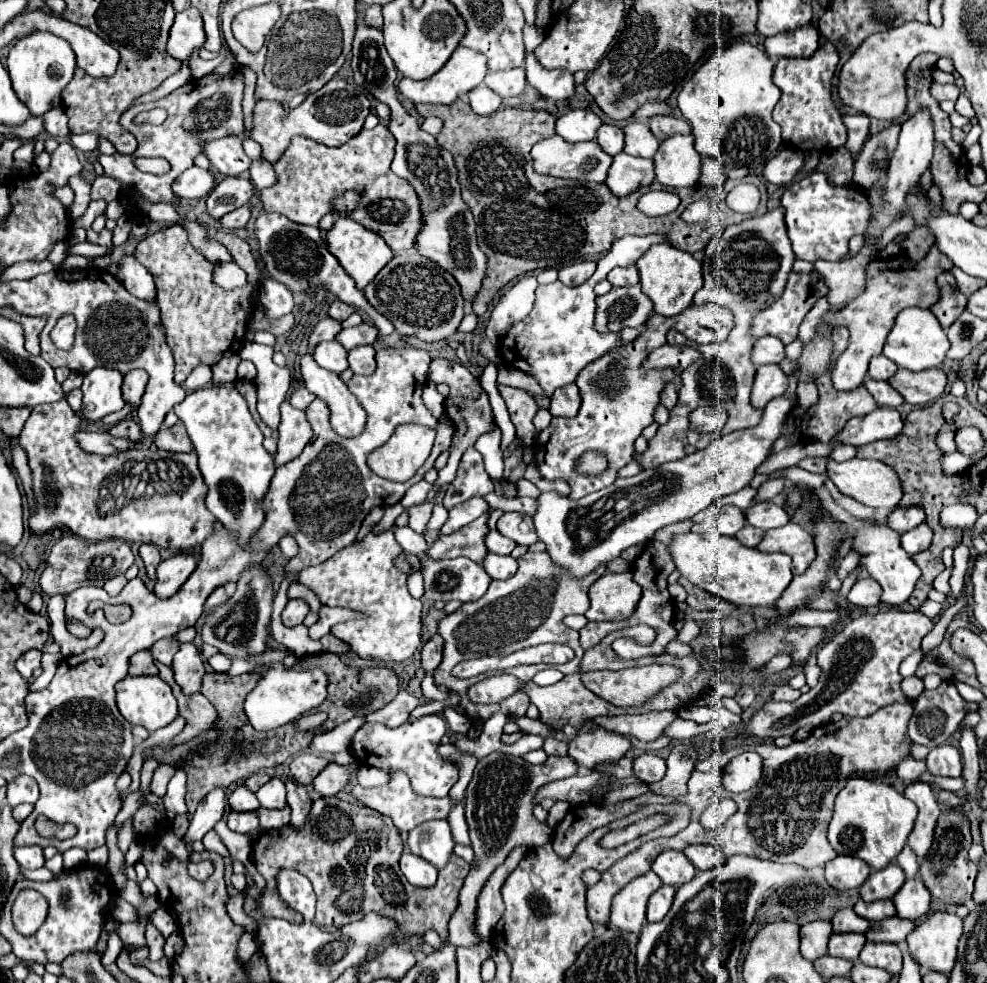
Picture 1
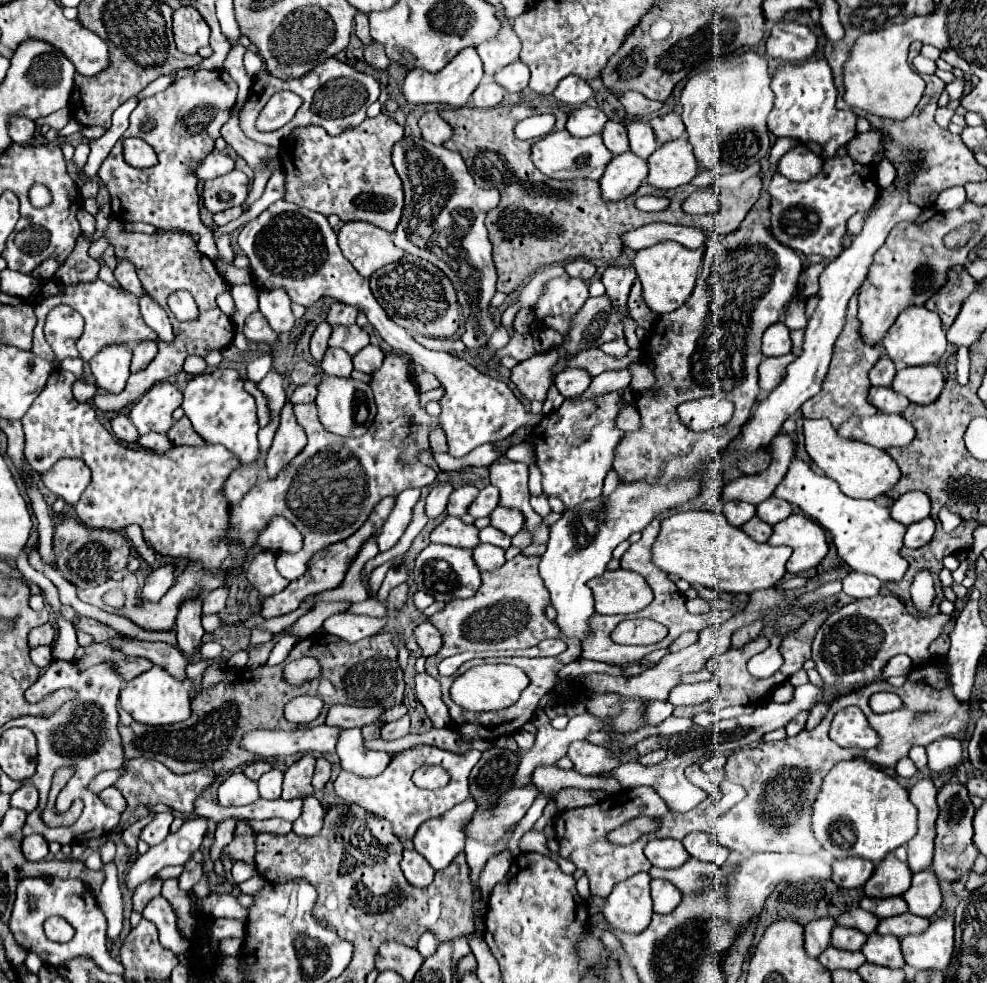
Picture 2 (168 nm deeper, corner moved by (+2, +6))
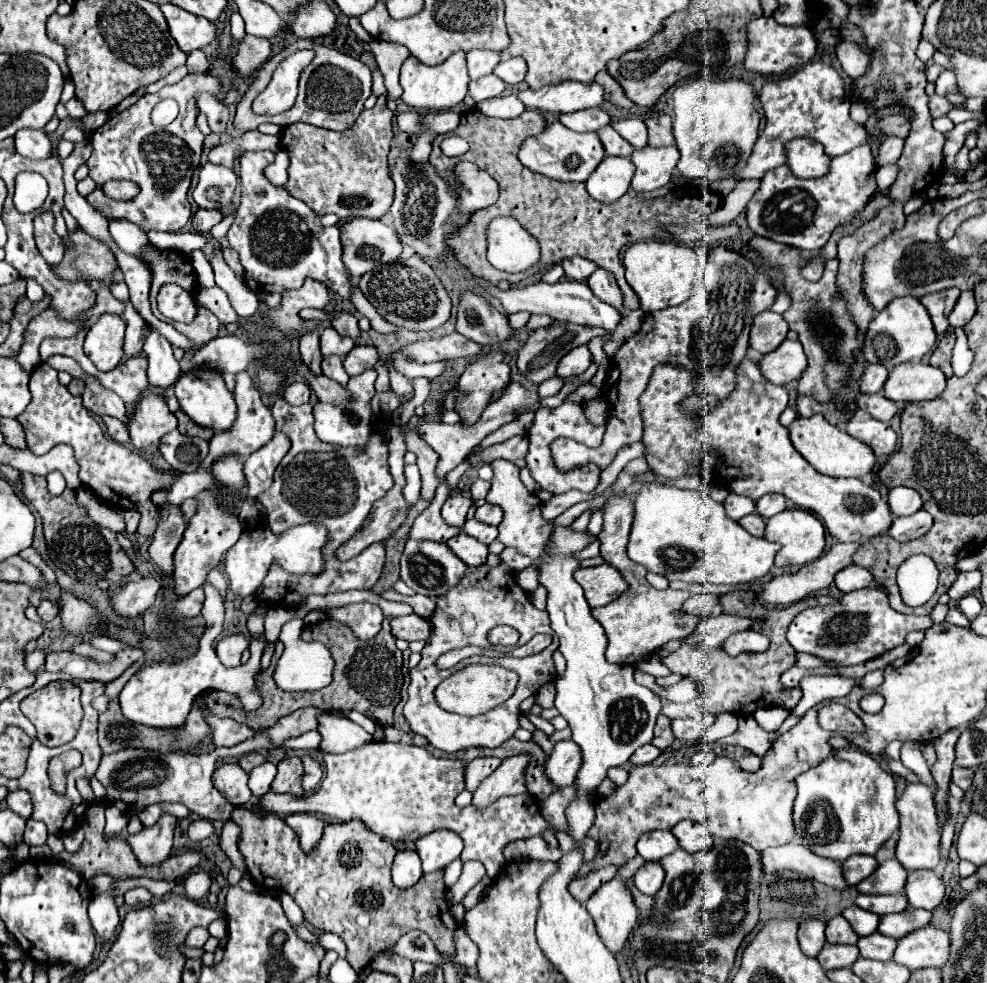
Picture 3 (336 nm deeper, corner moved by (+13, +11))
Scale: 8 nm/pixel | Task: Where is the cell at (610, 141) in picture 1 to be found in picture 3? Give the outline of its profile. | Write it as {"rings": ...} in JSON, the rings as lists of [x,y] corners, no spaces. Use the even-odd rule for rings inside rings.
{"rings":[[[606,125],[604,129],[600,129],[600,131],[598,131],[598,137],[600,137],[600,141],[602,141],[604,149],[606,149],[606,155],[630,157],[630,153],[634,151],[634,147],[632,147],[628,141],[624,141],[624,139],[612,129],[612,125]]]}

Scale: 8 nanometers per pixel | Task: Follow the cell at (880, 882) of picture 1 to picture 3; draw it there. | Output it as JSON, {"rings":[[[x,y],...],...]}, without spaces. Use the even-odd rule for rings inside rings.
{"rings":[[[888,859],[882,861],[868,879],[860,881],[856,885],[858,893],[872,893],[872,895],[896,895],[904,893],[904,879],[906,879],[906,869],[896,861]]]}

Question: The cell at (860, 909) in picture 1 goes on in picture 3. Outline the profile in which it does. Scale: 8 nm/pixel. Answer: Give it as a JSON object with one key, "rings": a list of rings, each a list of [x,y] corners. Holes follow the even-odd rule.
{"rings":[[[858,895],[856,905],[862,909],[868,909],[876,915],[888,915],[888,913],[900,913],[908,907],[908,899],[904,895]]]}

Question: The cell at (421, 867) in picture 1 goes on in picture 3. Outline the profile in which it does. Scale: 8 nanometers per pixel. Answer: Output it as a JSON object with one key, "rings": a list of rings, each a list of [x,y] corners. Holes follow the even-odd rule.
{"rings":[[[408,849],[398,851],[392,865],[394,885],[400,889],[408,889],[416,885],[420,877],[422,877],[422,867],[420,867],[420,857],[416,855],[416,851],[408,851]]]}

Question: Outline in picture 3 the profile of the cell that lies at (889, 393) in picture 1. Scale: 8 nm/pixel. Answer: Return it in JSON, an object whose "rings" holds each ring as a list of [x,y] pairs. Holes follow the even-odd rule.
{"rings":[[[860,393],[856,401],[858,401],[858,409],[866,411],[868,415],[872,415],[874,419],[880,419],[880,421],[890,421],[898,413],[896,403],[886,399],[882,393],[874,393],[874,395]]]}

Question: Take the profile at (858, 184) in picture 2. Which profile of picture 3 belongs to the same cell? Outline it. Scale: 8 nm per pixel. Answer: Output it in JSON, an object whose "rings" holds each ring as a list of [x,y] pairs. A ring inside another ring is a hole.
{"rings":[[[868,143],[858,145],[840,157],[832,157],[828,173],[818,179],[798,179],[790,173],[786,165],[770,169],[764,173],[760,189],[748,203],[748,225],[760,237],[766,237],[802,251],[818,251],[826,245],[826,241],[830,239],[830,233],[838,225],[842,225],[844,221],[850,221],[854,213],[858,213],[876,195],[878,187],[874,181],[874,173],[876,173],[876,161]]]}

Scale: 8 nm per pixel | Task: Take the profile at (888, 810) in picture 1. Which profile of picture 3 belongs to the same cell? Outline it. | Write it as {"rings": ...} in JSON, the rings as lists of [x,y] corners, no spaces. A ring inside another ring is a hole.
{"rings":[[[838,749],[820,765],[796,777],[796,841],[820,857],[844,861],[850,855],[874,855],[900,827],[894,779],[868,753]]]}

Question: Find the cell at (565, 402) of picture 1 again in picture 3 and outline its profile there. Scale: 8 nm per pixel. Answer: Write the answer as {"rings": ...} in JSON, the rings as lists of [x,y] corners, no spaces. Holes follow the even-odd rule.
{"rings":[[[586,345],[572,349],[568,355],[564,355],[560,359],[558,369],[556,369],[556,375],[560,379],[570,379],[570,377],[582,375],[588,369],[588,365],[590,365],[590,357],[592,355],[590,355],[590,351],[588,351]]]}

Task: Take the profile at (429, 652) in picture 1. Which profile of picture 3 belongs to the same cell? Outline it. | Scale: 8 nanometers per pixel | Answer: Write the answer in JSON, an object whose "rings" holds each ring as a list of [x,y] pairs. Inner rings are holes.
{"rings":[[[404,615],[390,621],[392,635],[404,641],[428,641],[430,639],[430,623],[418,615]]]}

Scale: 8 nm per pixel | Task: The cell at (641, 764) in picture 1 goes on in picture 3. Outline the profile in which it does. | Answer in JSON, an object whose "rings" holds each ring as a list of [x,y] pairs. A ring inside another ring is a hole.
{"rings":[[[642,745],[630,759],[632,765],[646,765],[646,763],[652,763],[656,757],[660,755],[660,749],[656,749],[654,745]]]}

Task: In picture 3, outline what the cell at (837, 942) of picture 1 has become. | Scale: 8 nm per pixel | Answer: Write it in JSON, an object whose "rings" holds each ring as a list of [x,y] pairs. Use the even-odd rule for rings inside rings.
{"rings":[[[836,915],[834,919],[830,919],[826,923],[826,941],[828,943],[848,943],[848,945],[854,945],[858,941],[858,935],[854,933],[850,923],[842,915]]]}

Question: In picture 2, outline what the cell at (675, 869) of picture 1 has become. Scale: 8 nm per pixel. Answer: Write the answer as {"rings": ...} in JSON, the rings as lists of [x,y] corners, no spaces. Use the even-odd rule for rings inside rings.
{"rings":[[[671,838],[651,840],[645,846],[645,856],[657,868],[679,868],[689,858],[683,844],[679,840],[671,840]]]}

